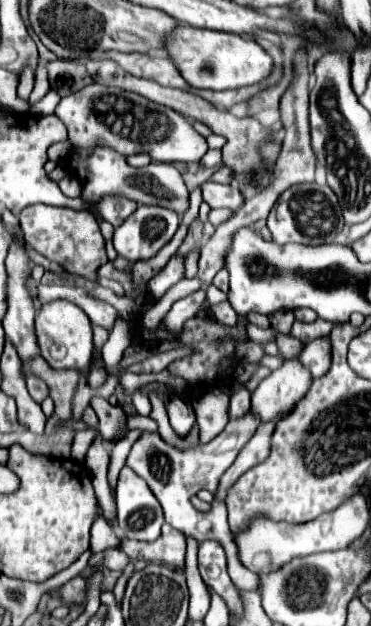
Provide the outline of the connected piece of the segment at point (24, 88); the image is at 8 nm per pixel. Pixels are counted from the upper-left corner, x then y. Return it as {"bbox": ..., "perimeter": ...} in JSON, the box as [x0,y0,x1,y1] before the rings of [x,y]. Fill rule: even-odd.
{"bbox":[18,69,34,99],"perimeter":[[[26,69],[22,75],[20,75],[20,83],[18,83],[18,97],[20,99],[28,99],[30,91],[34,87],[34,73],[32,69]]]}

